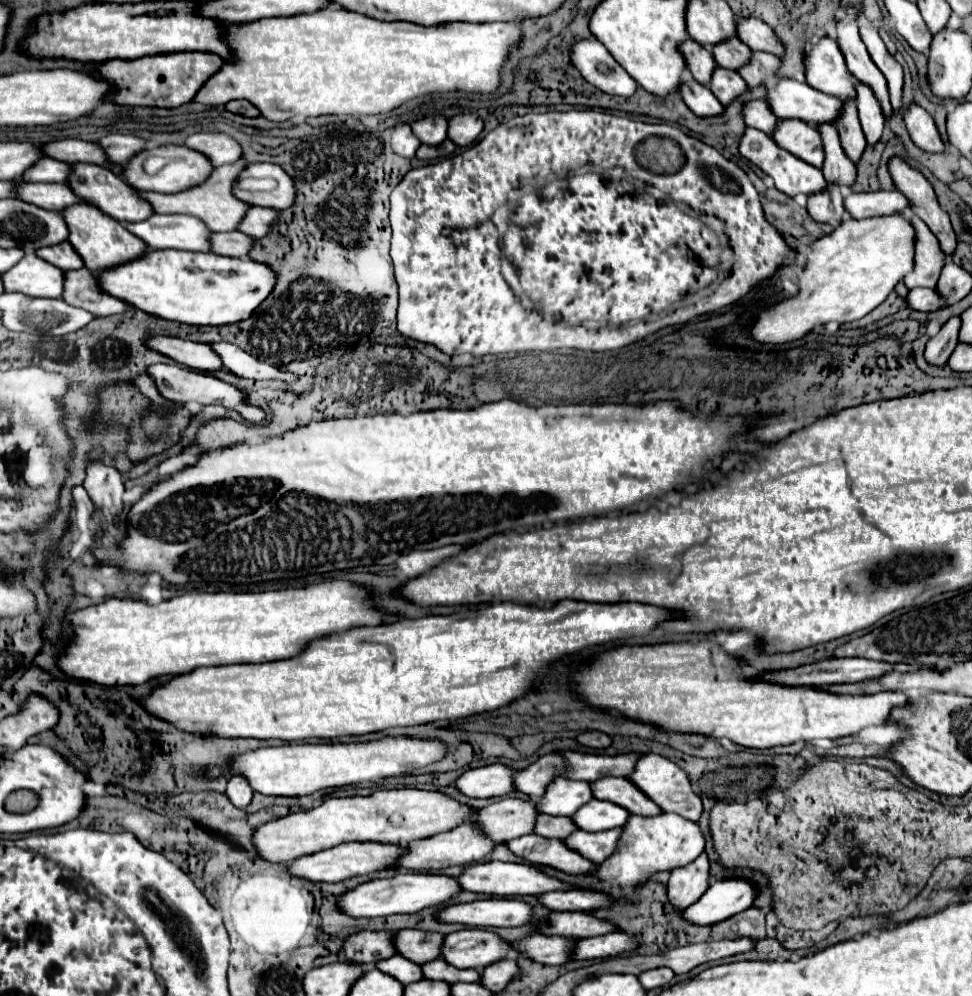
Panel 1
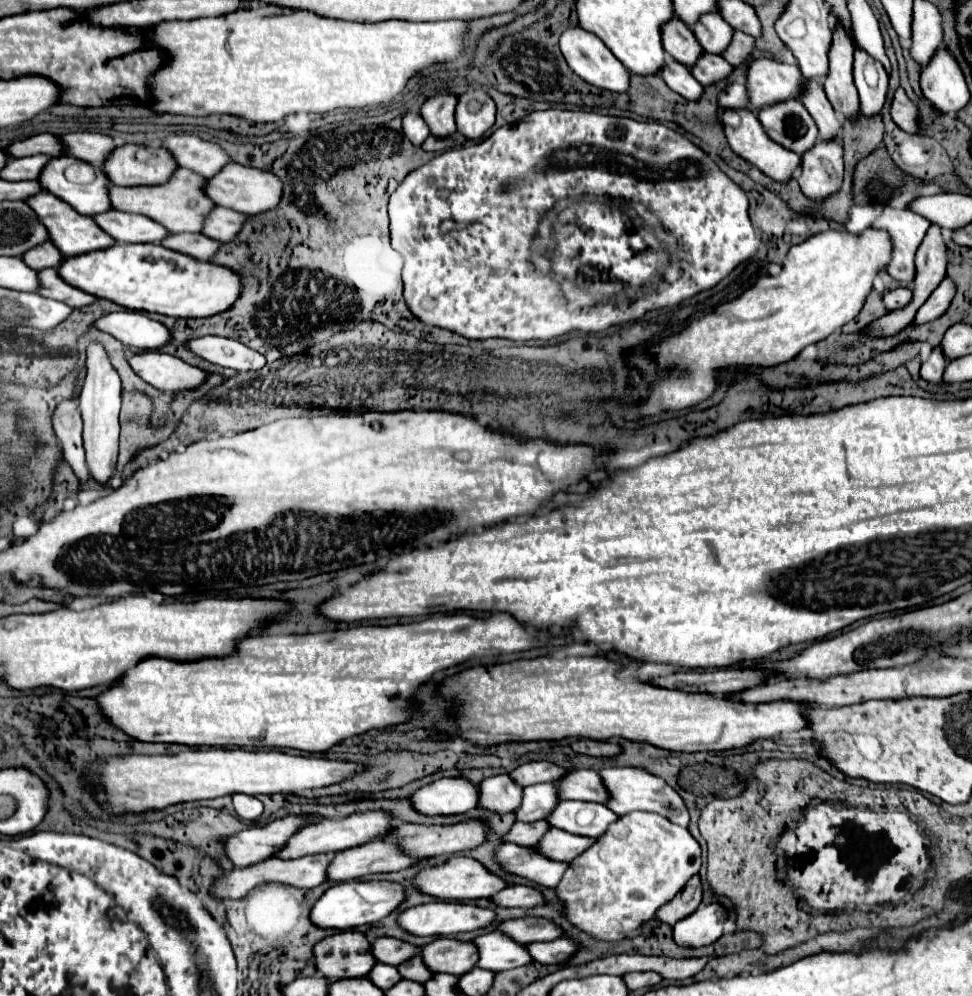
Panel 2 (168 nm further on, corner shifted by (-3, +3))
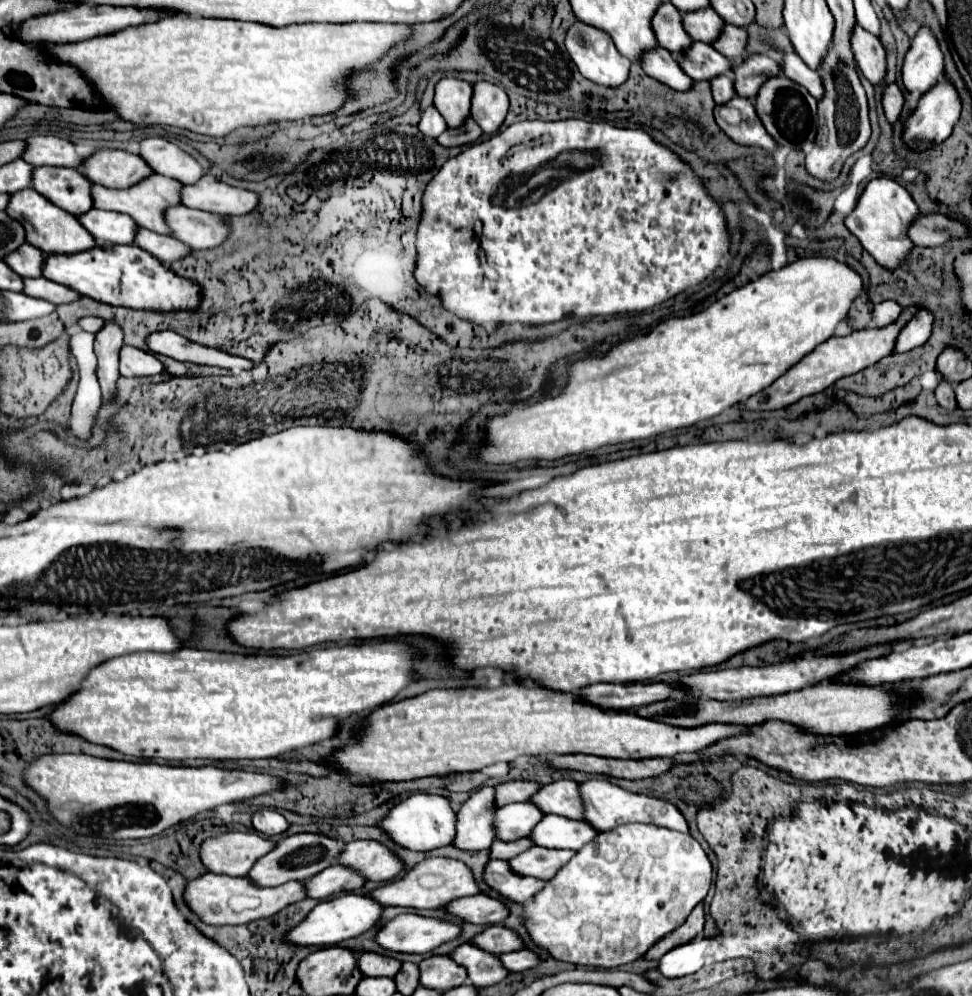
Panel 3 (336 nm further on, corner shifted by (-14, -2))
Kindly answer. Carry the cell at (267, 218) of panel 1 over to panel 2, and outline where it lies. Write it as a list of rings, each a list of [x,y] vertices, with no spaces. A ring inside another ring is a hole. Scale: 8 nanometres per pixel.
[[[215,206],[205,216],[201,232],[203,232],[203,236],[211,236],[211,240],[229,242],[243,228],[245,220],[247,220],[247,216],[241,212],[235,212],[235,210],[223,208],[223,206]]]

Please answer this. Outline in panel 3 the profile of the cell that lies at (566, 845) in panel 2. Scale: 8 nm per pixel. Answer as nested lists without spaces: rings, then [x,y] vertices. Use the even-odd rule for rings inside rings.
[[[536,845],[530,847],[526,853],[510,859],[510,867],[522,875],[552,879],[574,855],[576,851],[572,849],[546,849]]]

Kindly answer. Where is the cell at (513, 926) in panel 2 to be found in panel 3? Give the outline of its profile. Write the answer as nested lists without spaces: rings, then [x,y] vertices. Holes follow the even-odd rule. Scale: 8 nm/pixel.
[[[502,925],[486,927],[484,933],[476,935],[474,943],[478,943],[478,947],[482,947],[490,953],[498,953],[498,955],[524,949],[522,937],[514,929],[508,929],[508,927],[502,927]]]

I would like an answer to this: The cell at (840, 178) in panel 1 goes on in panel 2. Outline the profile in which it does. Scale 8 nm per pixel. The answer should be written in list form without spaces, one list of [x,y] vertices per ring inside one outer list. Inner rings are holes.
[[[807,80],[807,84],[803,84],[803,96],[799,96],[799,100],[803,102],[807,112],[817,122],[823,140],[831,140],[831,138],[839,136],[841,122],[837,120],[835,110],[831,108],[831,102],[827,100],[827,96],[823,92],[823,84],[821,82]]]

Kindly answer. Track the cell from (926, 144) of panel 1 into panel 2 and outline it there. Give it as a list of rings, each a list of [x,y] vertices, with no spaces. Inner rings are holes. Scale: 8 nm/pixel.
[[[897,88],[891,100],[891,118],[893,122],[909,132],[909,134],[919,134],[919,124],[917,124],[917,108],[915,104],[907,98],[903,88]]]

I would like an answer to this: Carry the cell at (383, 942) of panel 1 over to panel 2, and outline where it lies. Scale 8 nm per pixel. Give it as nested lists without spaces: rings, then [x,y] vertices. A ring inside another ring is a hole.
[[[339,932],[313,946],[315,968],[327,980],[367,976],[375,966],[371,944],[361,932]]]

